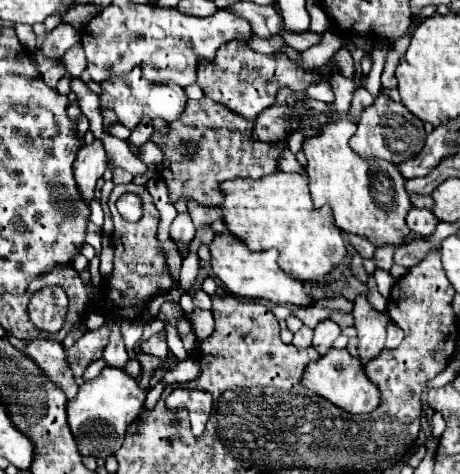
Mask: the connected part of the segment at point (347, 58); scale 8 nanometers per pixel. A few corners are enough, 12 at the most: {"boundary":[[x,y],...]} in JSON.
{"boundary":[[343,46],[333,56],[346,78],[353,78],[353,58]]}

